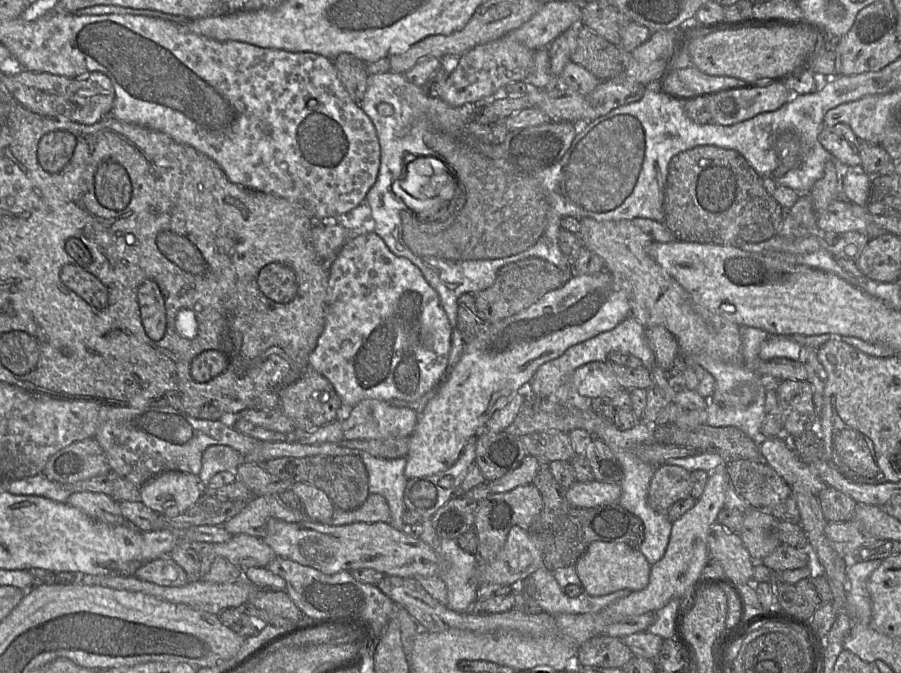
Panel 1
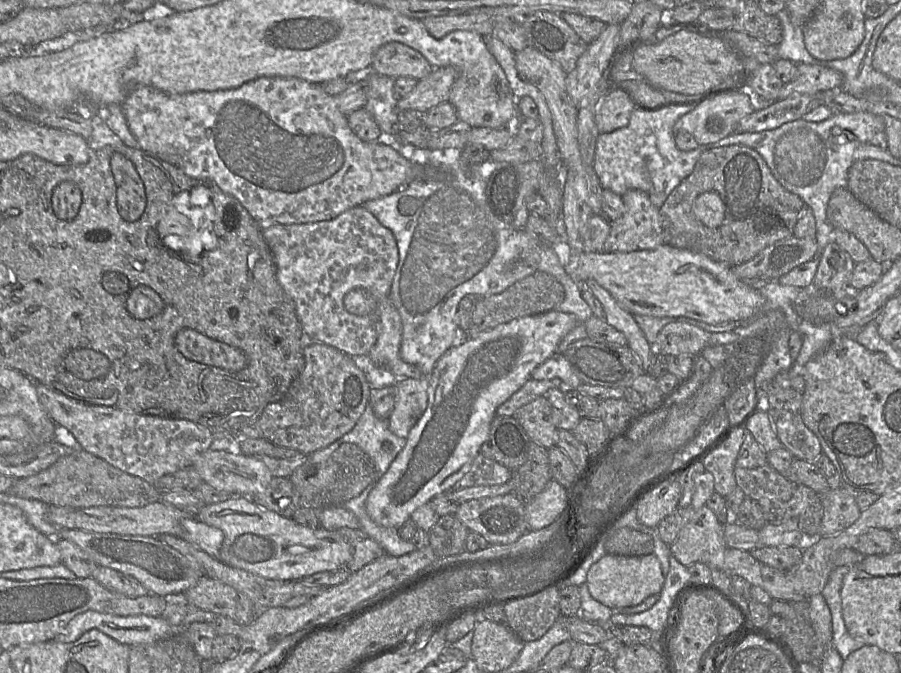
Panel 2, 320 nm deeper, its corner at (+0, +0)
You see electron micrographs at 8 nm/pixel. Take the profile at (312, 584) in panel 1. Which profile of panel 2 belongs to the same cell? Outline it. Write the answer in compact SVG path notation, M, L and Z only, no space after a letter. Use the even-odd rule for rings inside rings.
M185 517L182 519L184 538L211 557L219 559L220 549L224 541L222 530L209 526L196 519L196 517Z

